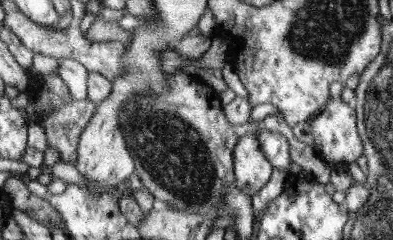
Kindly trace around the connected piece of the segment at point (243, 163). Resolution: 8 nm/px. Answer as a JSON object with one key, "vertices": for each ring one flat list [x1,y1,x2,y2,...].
{"vertices":[[251,134,243,135,240,142,235,146,235,154,233,155,233,164,236,169,233,171,235,174,235,185,239,191,245,192,245,195,255,195,273,175,272,163,267,159,264,153,259,149,259,141]]}

